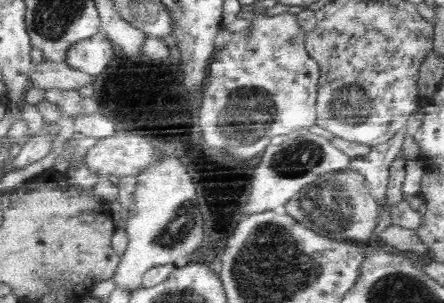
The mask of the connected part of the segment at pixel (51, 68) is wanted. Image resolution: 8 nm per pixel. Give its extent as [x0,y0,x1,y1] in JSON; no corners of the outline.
[30,62,95,91]

